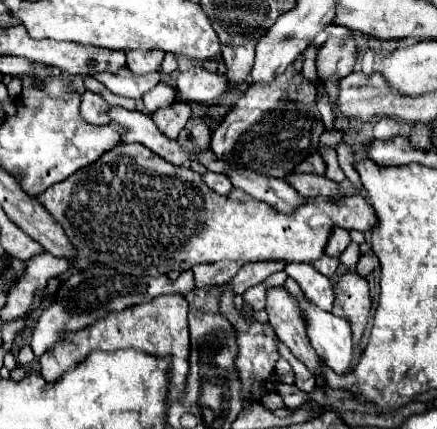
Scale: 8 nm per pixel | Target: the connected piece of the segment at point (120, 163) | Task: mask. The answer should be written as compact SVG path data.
M117 144L105 152L99 160L81 168L63 182L53 184L47 192L37 196L49 214L61 222L65 234L77 250L73 260L75 270L85 270L95 264L103 264L121 274L131 276L161 276L171 270L185 272L195 264L219 262L219 260L283 260L283 262L315 262L323 256L327 236L335 226L347 230L365 232L375 226L375 212L361 194L341 196L325 200L321 196L309 198L303 208L293 214L281 214L265 202L247 196L247 192L233 188L229 196L219 196L205 186L203 178L187 166L175 166L161 160L149 148L141 144Z

